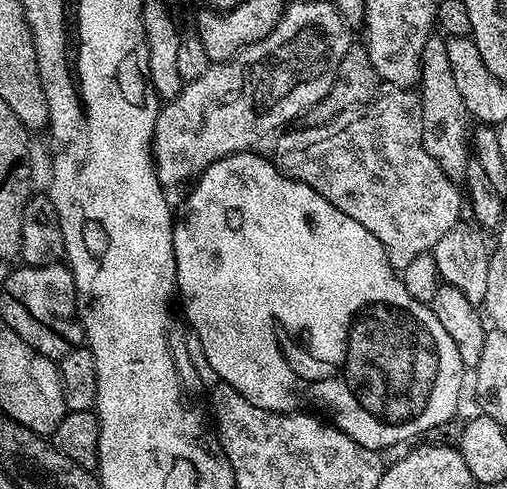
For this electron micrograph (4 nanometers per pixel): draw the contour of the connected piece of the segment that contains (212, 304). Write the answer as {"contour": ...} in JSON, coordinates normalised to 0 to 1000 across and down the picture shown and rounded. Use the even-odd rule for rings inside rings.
{"contour":[[[507,311],[452,315],[444,323],[424,327],[424,335],[410,339],[387,370],[379,374],[379,380],[383,378],[381,391],[375,393],[373,407],[365,413],[365,446],[351,444],[341,466],[341,521],[349,534],[349,573],[345,585],[353,601],[357,593],[359,605],[365,607],[365,650],[381,665],[375,667],[379,681],[393,687],[393,703],[400,703],[400,720],[416,742],[416,753],[424,753],[430,775],[442,787],[464,793],[481,814],[495,818],[495,826],[503,826],[511,834],[552,838],[556,843],[586,843],[602,832],[623,834],[627,840],[643,838],[651,847],[647,853],[653,857],[655,869],[665,871],[684,892],[692,892],[692,900],[716,908],[726,920],[746,924],[757,922],[757,912],[783,912],[789,904],[799,904],[805,896],[819,894],[821,888],[836,890],[850,875],[858,875],[858,867],[884,863],[888,855],[903,845],[901,820],[909,814],[909,779],[921,767],[921,755],[907,736],[905,714],[899,712],[897,699],[890,695],[874,665],[866,663],[866,654],[854,644],[850,626],[828,618],[811,605],[811,599],[803,597],[793,571],[785,566],[773,540],[769,540],[767,526],[759,521],[755,499],[748,499],[748,491],[740,483],[732,483],[732,474],[724,474],[724,466],[716,466],[716,458],[708,458],[708,450],[692,450],[692,442],[669,434],[669,425],[655,421],[643,405],[629,401],[629,393],[621,393],[606,376],[584,372],[580,364],[568,364],[566,358],[556,356],[525,317],[523,325],[519,317],[499,313]]]}

